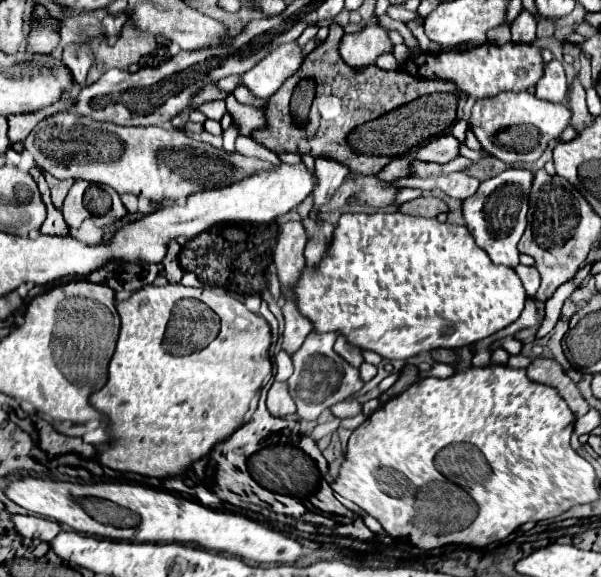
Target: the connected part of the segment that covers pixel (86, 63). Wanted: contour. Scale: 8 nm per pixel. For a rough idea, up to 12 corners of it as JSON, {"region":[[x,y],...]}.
{"region":[[66,45],[62,63],[74,85],[82,87],[92,65],[92,51]]}

